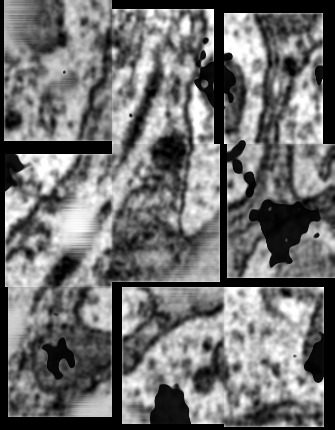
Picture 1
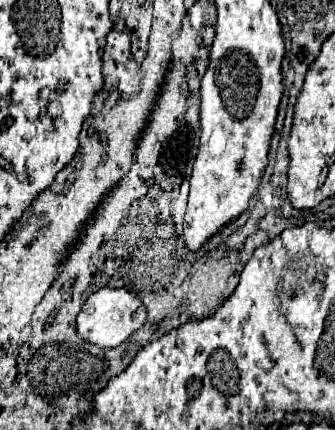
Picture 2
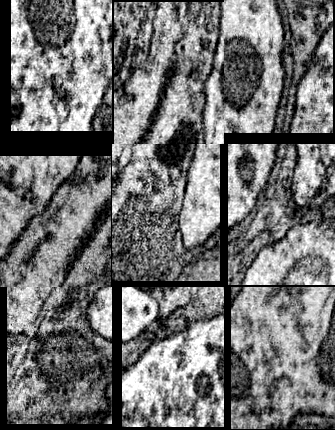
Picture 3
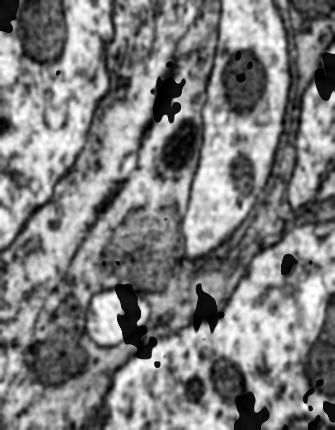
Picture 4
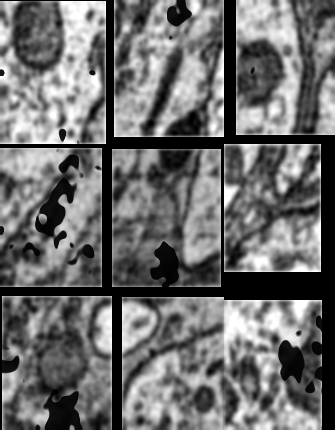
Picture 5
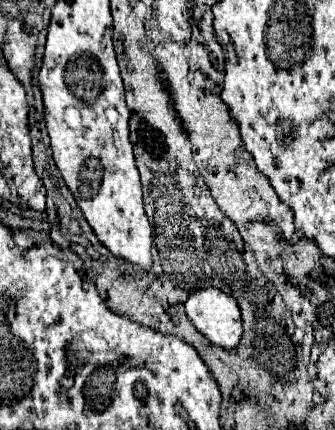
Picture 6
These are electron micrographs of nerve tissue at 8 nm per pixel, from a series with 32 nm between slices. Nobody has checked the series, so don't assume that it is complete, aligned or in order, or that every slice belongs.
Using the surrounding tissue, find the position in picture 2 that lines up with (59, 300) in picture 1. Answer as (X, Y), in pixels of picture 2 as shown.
(52, 313)

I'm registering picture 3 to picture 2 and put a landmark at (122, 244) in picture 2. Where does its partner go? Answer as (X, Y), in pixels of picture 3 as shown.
(119, 238)

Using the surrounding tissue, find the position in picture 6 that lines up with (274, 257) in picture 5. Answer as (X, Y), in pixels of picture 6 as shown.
(45, 272)

